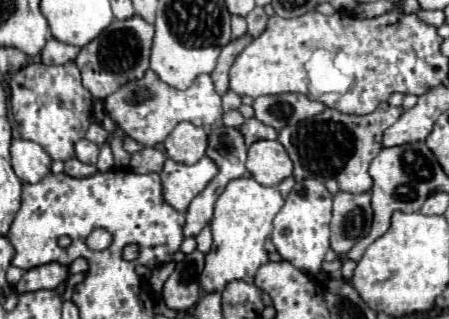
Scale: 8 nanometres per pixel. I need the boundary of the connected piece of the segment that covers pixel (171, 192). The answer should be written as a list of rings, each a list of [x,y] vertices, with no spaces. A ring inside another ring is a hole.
[[[203,157],[195,165],[183,165],[173,159],[167,159],[161,171],[163,199],[173,209],[185,213],[193,197],[197,197],[215,175],[217,165],[209,157]]]

